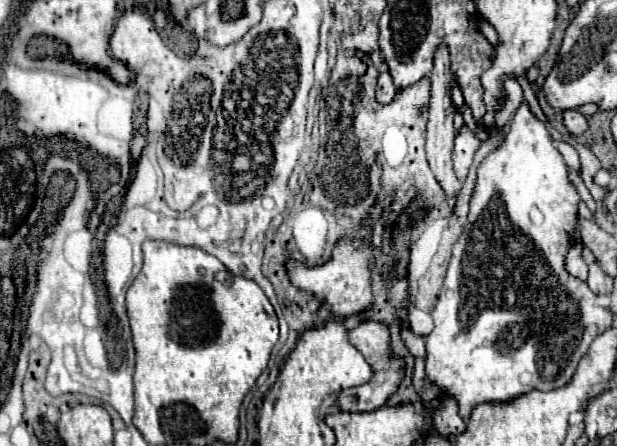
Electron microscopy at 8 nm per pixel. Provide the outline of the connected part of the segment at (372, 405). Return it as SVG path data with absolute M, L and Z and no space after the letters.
M364 321L362 325L358 325L356 329L350 331L350 343L368 359L368 363L372 365L374 369L374 377L360 385L360 387L352 387L352 389L346 389L340 393L340 409L342 411L376 411L380 407L386 405L386 401L396 393L402 377L404 377L404 369L406 369L406 363L404 359L400 357L394 357L392 355L392 349L390 349L390 329L388 325L384 323L378 323L378 321Z

